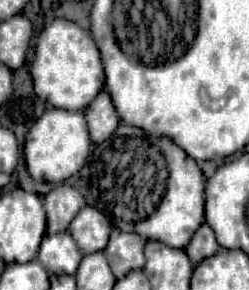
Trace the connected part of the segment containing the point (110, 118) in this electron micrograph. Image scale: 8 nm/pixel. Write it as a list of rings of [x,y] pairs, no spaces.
[[[106,91],[98,93],[98,97],[86,107],[84,115],[88,121],[88,131],[90,131],[92,143],[106,141],[120,125],[120,117],[116,115],[116,109]]]

